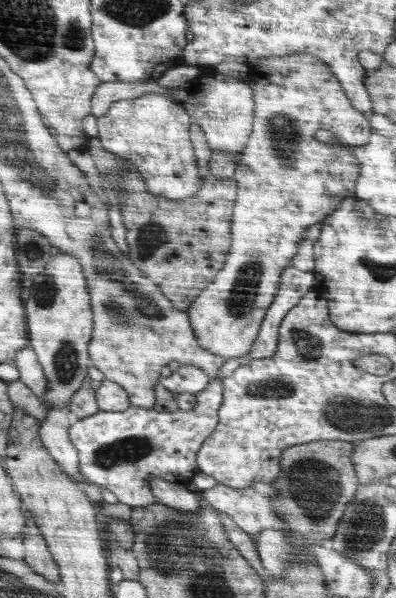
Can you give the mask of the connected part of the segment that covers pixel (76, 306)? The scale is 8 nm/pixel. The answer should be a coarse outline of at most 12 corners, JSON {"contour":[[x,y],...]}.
{"contour":[[58,253],[27,290],[42,401],[62,409],[92,365],[91,299]]}

